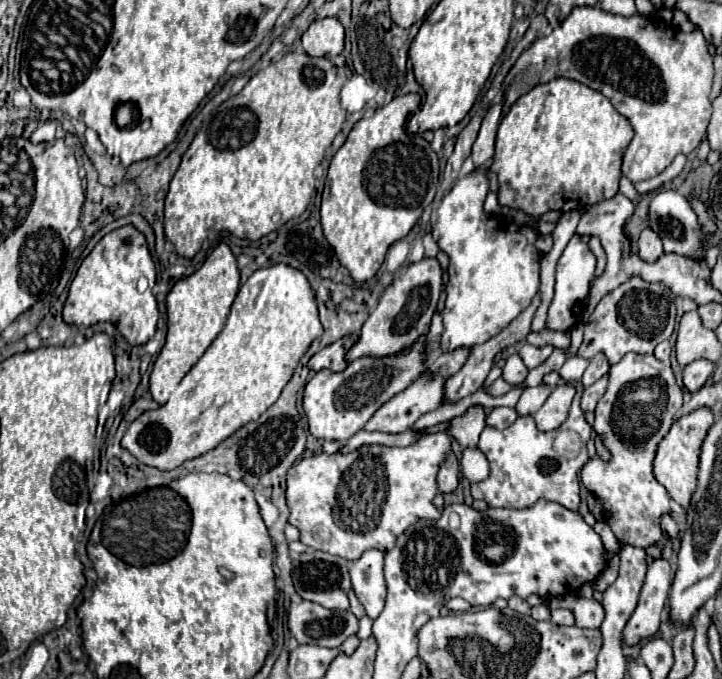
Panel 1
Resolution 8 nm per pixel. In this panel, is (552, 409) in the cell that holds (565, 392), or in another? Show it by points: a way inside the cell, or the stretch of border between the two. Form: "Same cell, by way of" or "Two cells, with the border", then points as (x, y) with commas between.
Same cell, by way of (558, 400)

